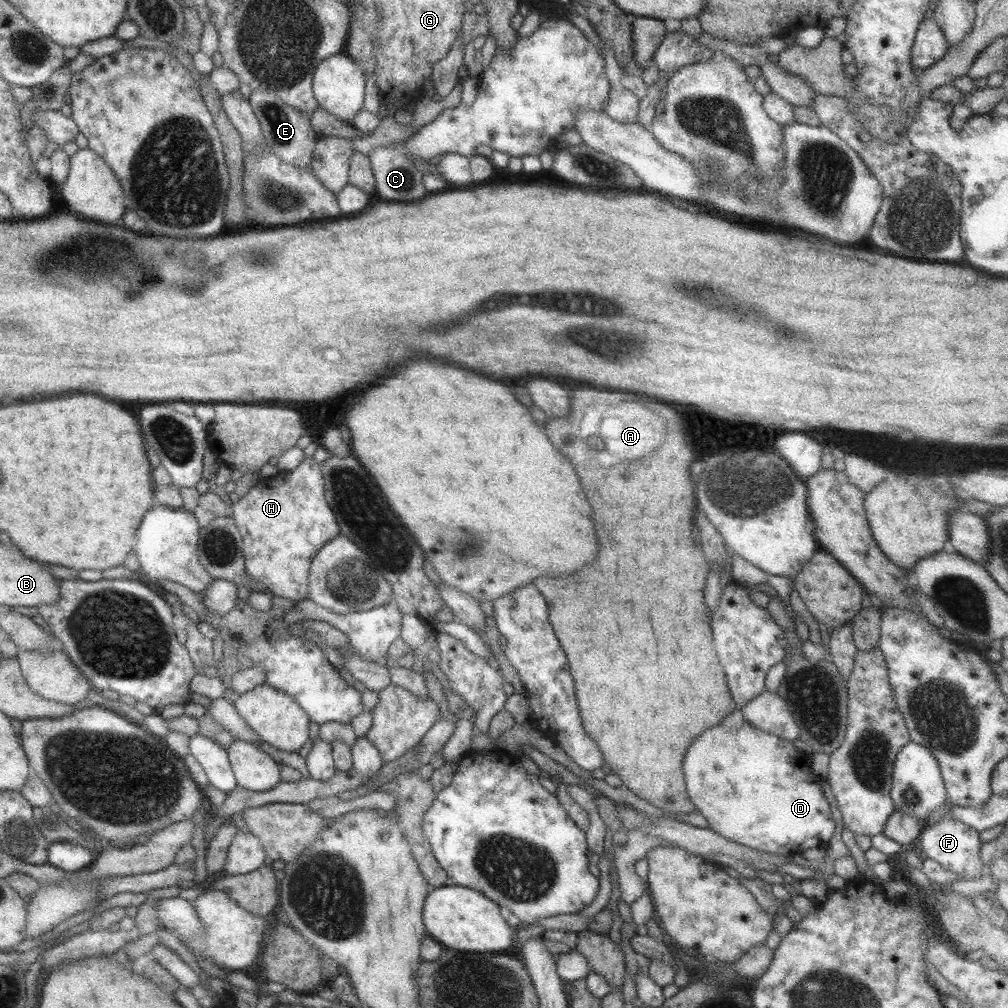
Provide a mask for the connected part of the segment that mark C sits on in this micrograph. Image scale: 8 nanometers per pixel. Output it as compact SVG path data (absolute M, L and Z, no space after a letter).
M375 146L367 158L374 176L375 194L383 200L409 203L430 193L421 172L393 146Z

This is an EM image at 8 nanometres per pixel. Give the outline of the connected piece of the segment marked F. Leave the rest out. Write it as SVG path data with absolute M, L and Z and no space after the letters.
M945 816L938 824L935 824L935 827L924 827L918 839L923 857L935 860L946 871L955 873L958 878L973 880L982 875L982 864L979 859L979 848L982 842L979 841L979 832L975 829L968 828L965 824Z

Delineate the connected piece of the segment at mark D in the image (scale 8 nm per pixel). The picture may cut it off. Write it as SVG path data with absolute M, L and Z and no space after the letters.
M736 708L733 712L729 712L719 724L707 728L707 730L701 732L701 734L691 742L691 746L687 748L687 754L684 755L684 760L682 761L682 770L687 796L694 805L696 812L703 815L708 823L708 827L713 830L713 832L717 832L717 834L727 840L732 840L737 844L742 844L761 851L763 855L770 853L793 856L798 853L801 854L804 850L807 850L807 848L827 848L829 838L833 836L835 822L833 822L833 818L831 818L831 810L829 810L829 804L822 791L825 779L821 778L819 775L815 775L810 769L810 760L807 752L803 754L803 752L800 752L793 746L791 741L781 739L768 732L763 732L755 728L752 724L747 723L739 708Z

